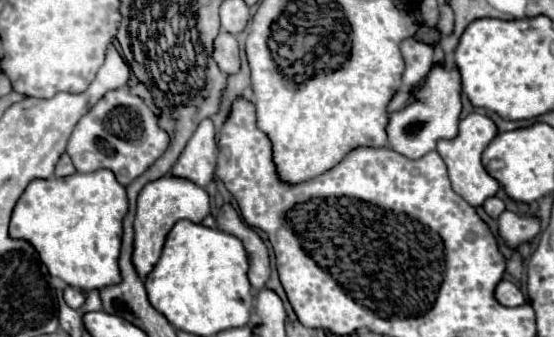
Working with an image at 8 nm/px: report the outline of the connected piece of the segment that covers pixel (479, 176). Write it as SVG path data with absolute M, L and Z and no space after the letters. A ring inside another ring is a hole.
M469 114L467 118L461 120L461 124L459 124L459 136L455 140L441 140L437 144L437 152L441 154L441 158L447 164L447 172L449 172L449 180L451 180L453 190L465 202L469 202L473 208L483 206L483 202L487 198L495 196L497 190L499 190L499 182L495 178L491 178L487 174L487 170L483 168L483 164L481 164L481 152L495 138L495 134L497 134L497 126L493 124L491 118L479 116L479 114Z

